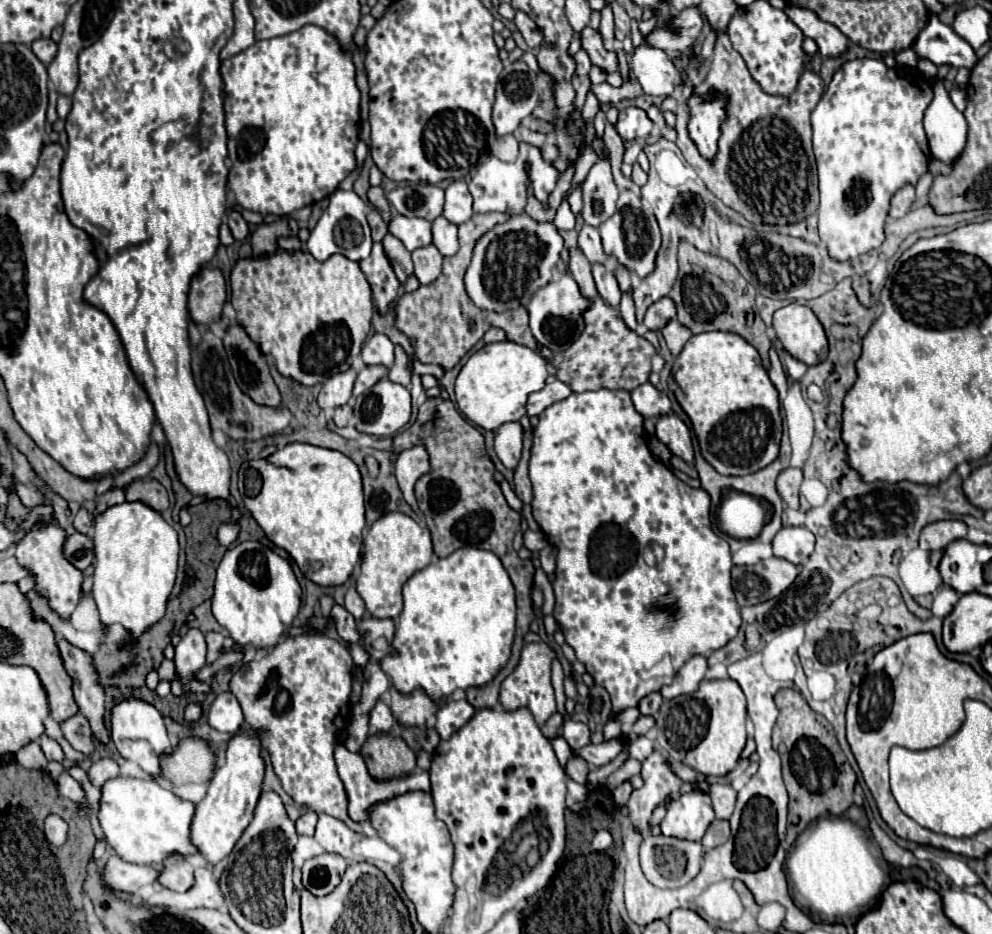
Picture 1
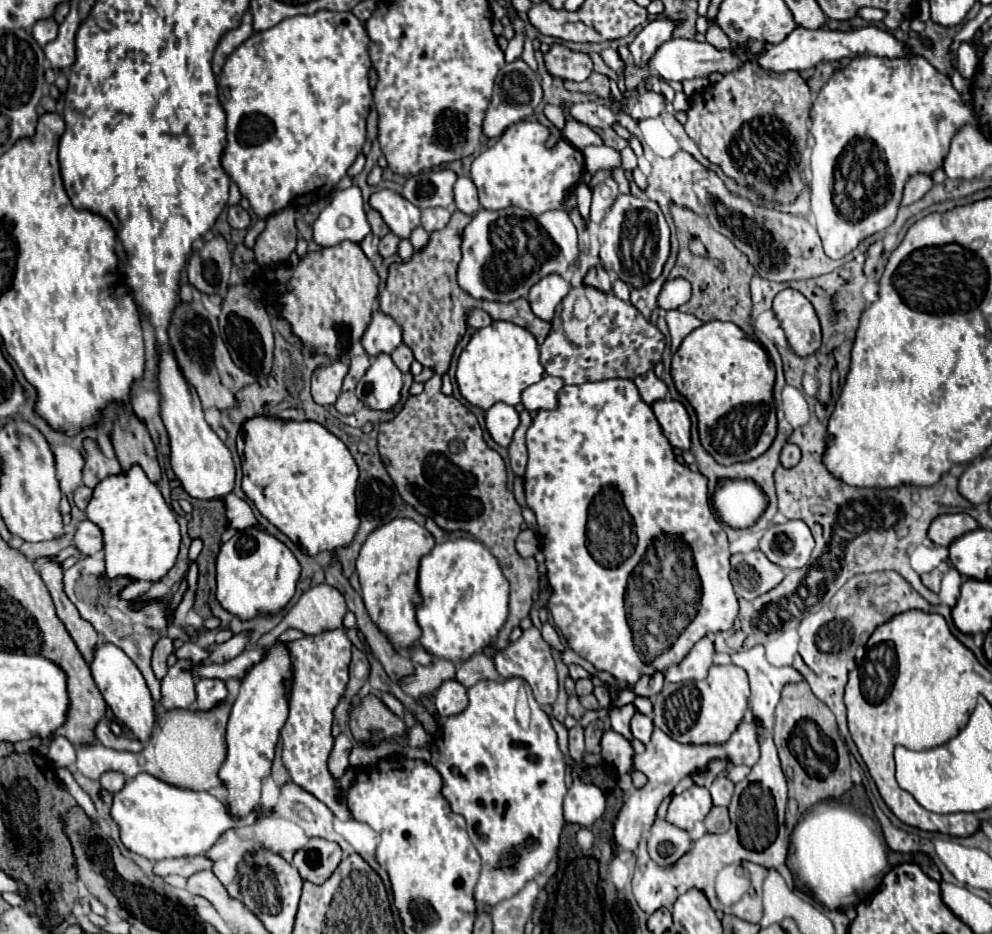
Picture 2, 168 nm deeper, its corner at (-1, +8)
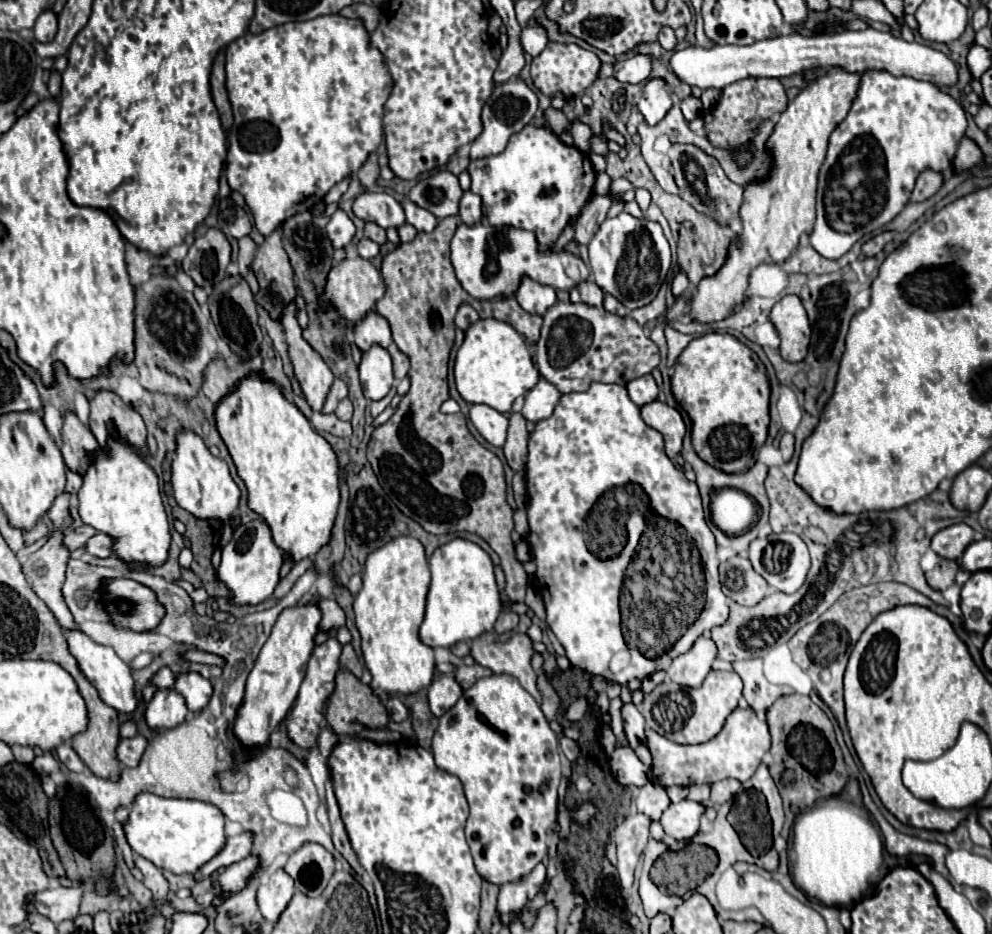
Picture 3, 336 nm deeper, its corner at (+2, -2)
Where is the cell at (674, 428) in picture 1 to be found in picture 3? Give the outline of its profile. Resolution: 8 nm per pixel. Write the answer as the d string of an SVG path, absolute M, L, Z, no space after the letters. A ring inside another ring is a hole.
M652 401L652 403L642 405L640 413L642 413L642 419L652 429L662 433L664 451L670 459L674 459L682 449L682 437L686 433L682 415L674 407L666 405L666 403L660 403L660 401Z

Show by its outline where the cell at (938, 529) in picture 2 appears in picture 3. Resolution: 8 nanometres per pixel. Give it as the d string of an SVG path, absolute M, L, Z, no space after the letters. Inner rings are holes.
M956 523L950 525L942 531L938 531L932 537L932 549L944 557L944 559L954 559L958 561L964 553L964 549L974 541L974 529L968 527L966 523Z

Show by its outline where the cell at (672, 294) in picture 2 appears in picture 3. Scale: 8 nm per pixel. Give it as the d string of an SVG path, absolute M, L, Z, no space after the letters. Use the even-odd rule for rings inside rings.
M680 271L680 273L674 277L674 283L672 283L672 293L674 293L674 297L680 297L680 295L686 291L688 285L690 285L690 281L688 281L686 273Z

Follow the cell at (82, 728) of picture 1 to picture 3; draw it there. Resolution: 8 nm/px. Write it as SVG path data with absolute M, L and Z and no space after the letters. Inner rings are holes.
M142 735L122 739L120 745L118 745L118 759L126 767L136 767L140 763L144 749L146 749L146 739Z

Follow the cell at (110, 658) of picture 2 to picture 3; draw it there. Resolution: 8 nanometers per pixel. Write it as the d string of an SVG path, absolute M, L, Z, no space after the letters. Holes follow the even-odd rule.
M62 629L62 631L64 631L64 637L66 637L66 643L68 643L68 651L78 663L78 669L96 687L102 701L108 703L110 707L114 707L120 713L134 713L134 709L136 709L134 679L130 675L130 667L116 655L116 651L110 645L94 643L86 633L82 633L78 629Z

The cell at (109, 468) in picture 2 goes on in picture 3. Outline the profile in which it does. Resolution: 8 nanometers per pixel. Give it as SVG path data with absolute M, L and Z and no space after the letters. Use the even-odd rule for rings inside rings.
M68 411L64 413L64 425L62 425L62 455L66 461L66 467L72 471L78 471L80 475L86 473L86 467L90 463L88 455L90 451L98 449L98 441L94 439L92 431L82 425L76 413Z

